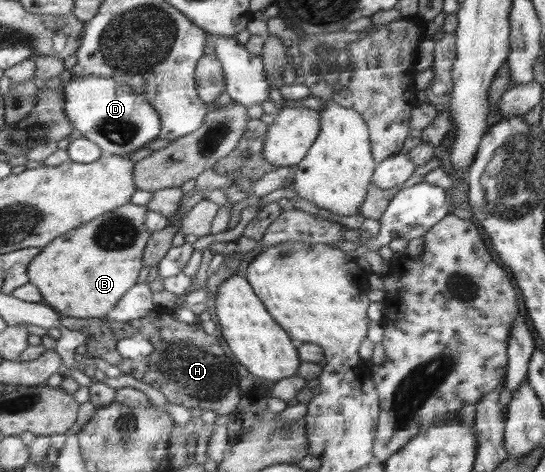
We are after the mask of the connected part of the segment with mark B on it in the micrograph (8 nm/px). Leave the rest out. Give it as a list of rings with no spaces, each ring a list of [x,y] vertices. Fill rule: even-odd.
[[[130,204],[65,233],[63,237],[57,237],[51,245],[43,248],[43,253],[31,263],[30,282],[41,289],[44,301],[57,308],[63,316],[88,320],[106,317],[141,281],[139,277],[145,267],[145,253],[149,240],[153,237],[153,233],[146,227],[147,213],[147,206]]]

